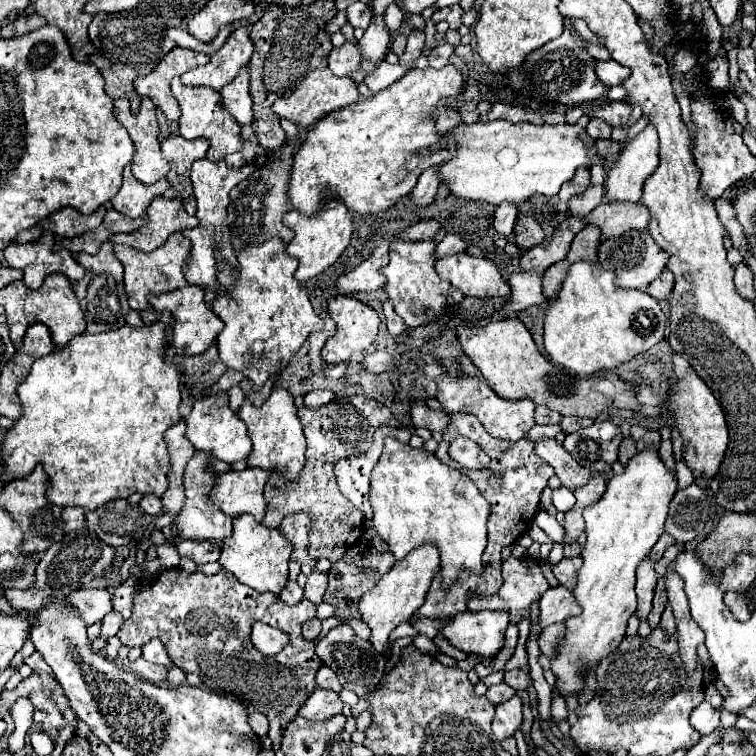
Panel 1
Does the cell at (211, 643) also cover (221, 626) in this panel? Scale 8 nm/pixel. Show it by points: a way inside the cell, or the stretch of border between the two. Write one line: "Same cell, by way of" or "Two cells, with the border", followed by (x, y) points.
Same cell, by way of (216, 634)

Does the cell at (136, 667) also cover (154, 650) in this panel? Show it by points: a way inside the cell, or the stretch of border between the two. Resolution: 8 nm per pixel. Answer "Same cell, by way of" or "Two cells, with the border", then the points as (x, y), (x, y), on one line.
Two cells, with the border (142, 657), (144, 658), (144, 660), (147, 660), (152, 664), (159, 664), (165, 667), (169, 667)

